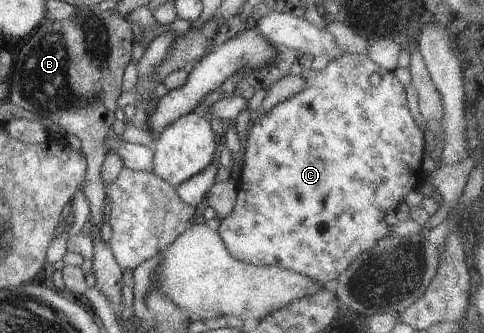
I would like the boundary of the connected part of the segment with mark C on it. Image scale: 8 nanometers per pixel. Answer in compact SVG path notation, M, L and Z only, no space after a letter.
M345 53L337 59L333 59L323 69L310 70L311 73L304 77L306 87L301 93L275 105L265 117L261 117L255 123L253 129L249 130L247 145L245 145L247 147L245 161L242 163L242 173L238 179L237 201L233 211L221 220L218 233L227 245L229 253L233 253L233 257L237 257L245 263L277 265L282 269L291 269L295 273L301 273L301 275L325 284L338 278L357 255L365 253L378 242L391 238L393 233L390 232L385 222L386 213L397 211L399 205L404 201L404 196L410 191L420 188L420 183L424 180L422 161L426 141L423 130L415 122L408 107L405 85L399 81L395 73L381 68L366 55Z

